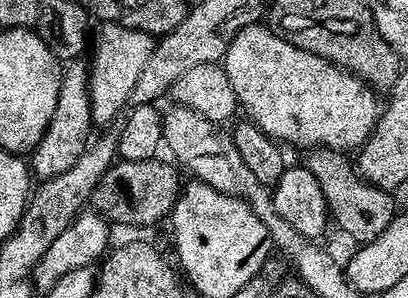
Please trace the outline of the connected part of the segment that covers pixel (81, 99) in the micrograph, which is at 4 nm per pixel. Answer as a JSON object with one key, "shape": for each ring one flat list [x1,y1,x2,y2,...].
{"shape":[[71,64,63,70,63,83,59,89,59,99,57,108,53,112,53,120,49,120,49,128,33,151,33,157,35,157,33,174,36,179,46,180,68,170,89,145,89,139,92,137,91,126,93,127,91,83,88,67,79,65]]}

